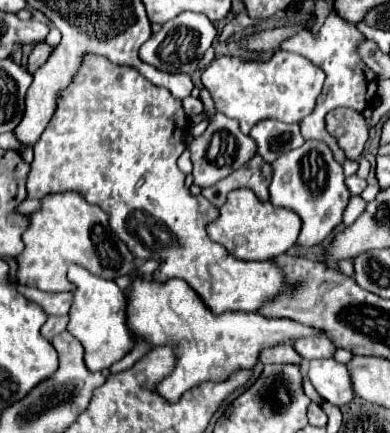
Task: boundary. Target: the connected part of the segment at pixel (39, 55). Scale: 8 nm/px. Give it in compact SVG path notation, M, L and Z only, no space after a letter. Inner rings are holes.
M45 41L35 43L35 47L33 47L33 51L29 53L29 59L27 59L27 71L29 71L29 73L37 71L37 69L47 61L47 57L49 57L51 53L53 53L53 47L47 45Z

